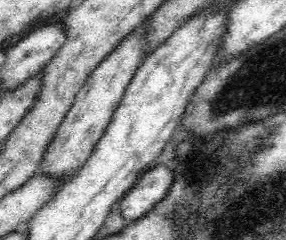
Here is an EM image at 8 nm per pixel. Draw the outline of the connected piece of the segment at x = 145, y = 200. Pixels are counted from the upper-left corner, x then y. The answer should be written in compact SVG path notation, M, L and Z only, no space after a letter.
M165 166L148 170L124 194L119 204L120 213L126 222L139 219L151 210L171 186L171 172Z

